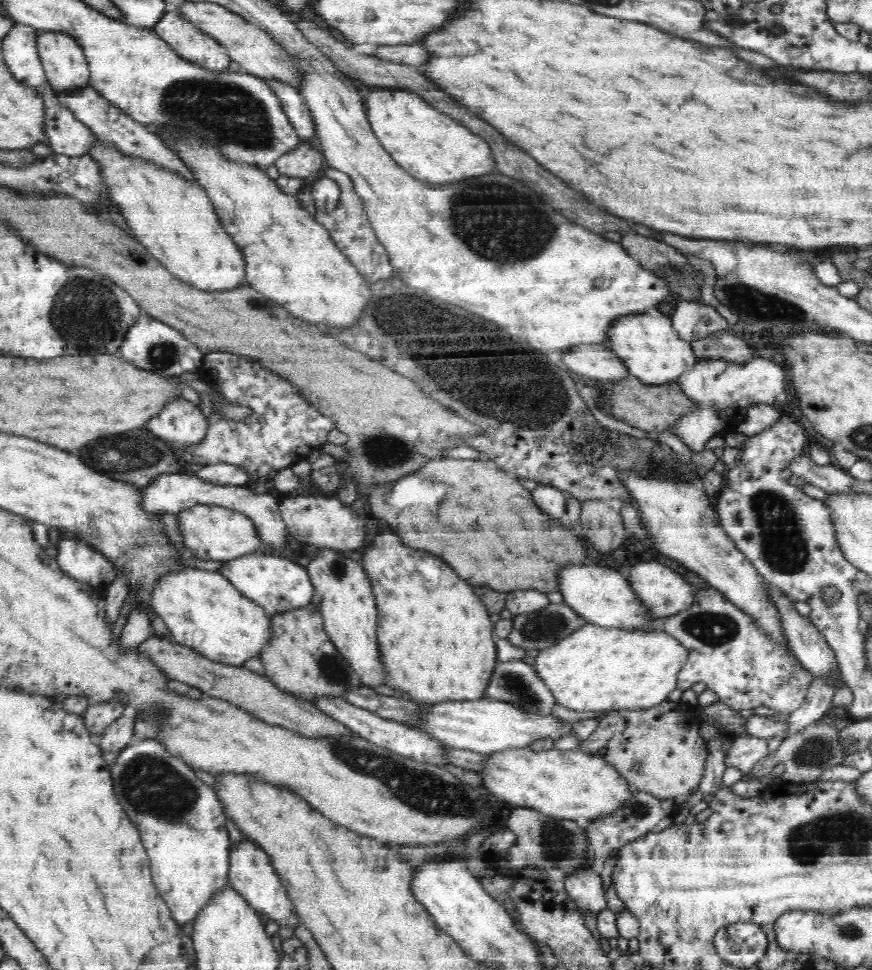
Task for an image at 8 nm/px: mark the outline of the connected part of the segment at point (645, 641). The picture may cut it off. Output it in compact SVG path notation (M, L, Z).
M585 623L556 643L544 647L533 668L548 686L556 703L584 712L644 709L668 700L677 689L677 674L688 651L667 632L616 629Z

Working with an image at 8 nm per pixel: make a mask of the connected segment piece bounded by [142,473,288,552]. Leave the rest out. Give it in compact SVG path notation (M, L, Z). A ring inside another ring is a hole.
M170 473L159 474L152 479L144 492L144 509L148 511L163 511L166 513L179 513L180 511L192 508L197 504L207 504L223 506L227 509L241 512L252 519L258 527L260 539L263 546L268 546L270 550L282 550L286 548L286 538L288 536L287 526L281 517L278 500L266 489L263 493L254 494L246 486L222 486L206 482L196 475Z

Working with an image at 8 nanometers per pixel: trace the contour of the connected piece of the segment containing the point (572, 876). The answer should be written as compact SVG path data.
M592 866L572 871L562 881L567 893L574 900L580 912L587 910L597 915L606 909L602 879Z

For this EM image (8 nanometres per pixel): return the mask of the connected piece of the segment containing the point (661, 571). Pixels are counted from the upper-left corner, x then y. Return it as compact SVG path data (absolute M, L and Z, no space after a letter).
M638 562L636 566L630 568L630 574L628 574L628 582L634 587L639 598L646 603L650 613L656 615L656 617L664 618L670 617L673 614L680 613L683 610L690 608L694 605L694 586L688 584L680 574L676 574L674 570L666 568L664 564L660 562Z

